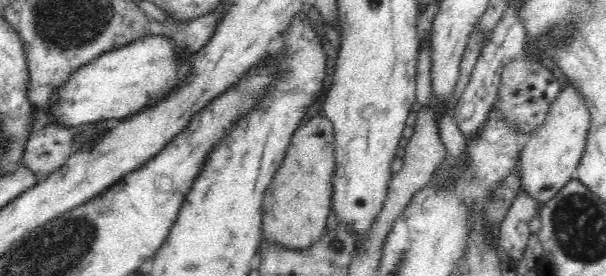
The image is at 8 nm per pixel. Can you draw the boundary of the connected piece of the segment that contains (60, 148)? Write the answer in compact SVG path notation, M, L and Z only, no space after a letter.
M59 120L36 122L33 126L33 131L29 134L25 144L22 162L29 172L33 172L37 182L44 180L54 174L56 169L62 168L68 157L73 153L73 137L74 130L66 128L66 125Z

